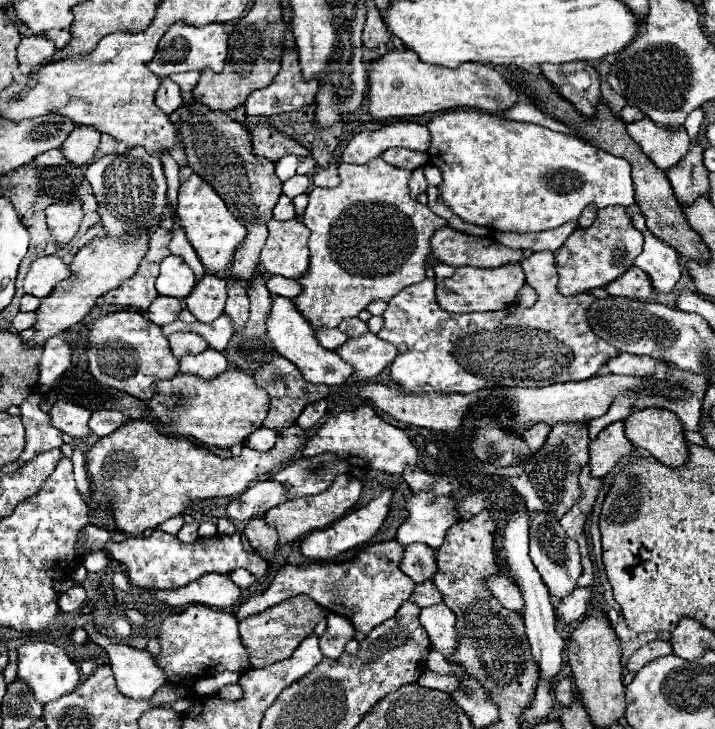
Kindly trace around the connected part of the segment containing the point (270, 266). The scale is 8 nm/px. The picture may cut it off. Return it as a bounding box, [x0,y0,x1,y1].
[261,220,309,278]

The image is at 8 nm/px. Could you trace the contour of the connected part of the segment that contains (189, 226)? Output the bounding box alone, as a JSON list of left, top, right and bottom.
[177,174,245,274]

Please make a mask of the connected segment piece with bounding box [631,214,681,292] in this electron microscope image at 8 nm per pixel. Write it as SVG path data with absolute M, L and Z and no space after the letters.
M631 214L631 218L633 226L637 226L637 230L641 230L645 236L645 246L635 260L635 266L643 268L649 274L653 288L657 292L669 292L681 276L677 252L649 232L649 228L645 226L645 218L641 214Z

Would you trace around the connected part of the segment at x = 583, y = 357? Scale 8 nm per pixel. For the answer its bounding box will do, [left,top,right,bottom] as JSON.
[379,252,617,394]

